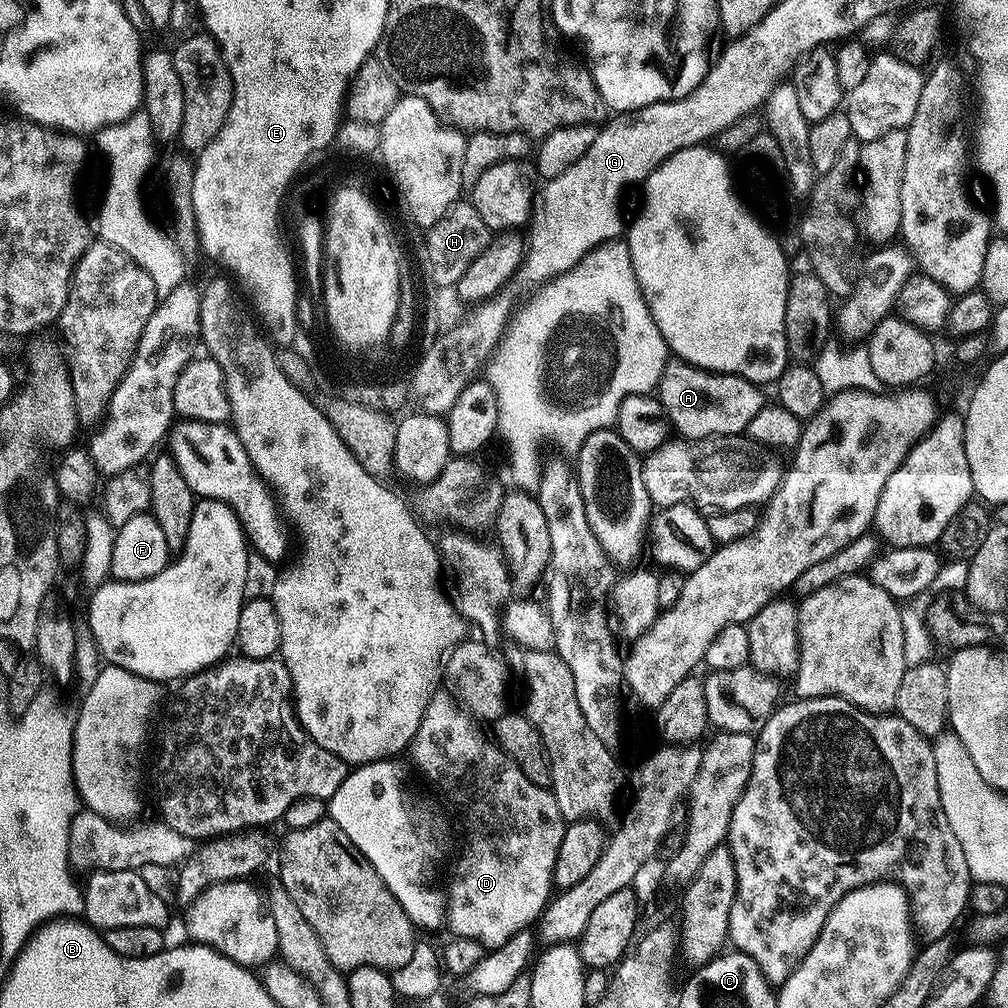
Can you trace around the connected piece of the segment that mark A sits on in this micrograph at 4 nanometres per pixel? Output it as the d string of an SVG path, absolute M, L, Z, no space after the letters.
M679 358L669 359L658 385L658 399L669 425L676 428L681 437L686 440L706 439L711 436L739 437L748 427L748 423L764 407L766 397L763 396L761 385L751 384L746 378L735 376L729 372L707 372L697 368L695 364L687 364Z

